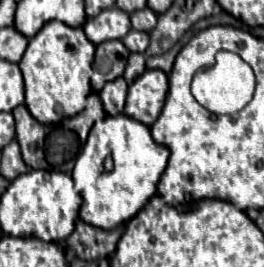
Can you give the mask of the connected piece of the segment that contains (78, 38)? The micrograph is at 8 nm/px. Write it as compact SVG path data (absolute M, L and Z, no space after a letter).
M49 21L43 25L43 29L29 39L29 47L23 55L23 59L19 61L19 69L23 73L23 81L25 81L25 107L27 111L41 123L41 125L49 125L49 123L59 123L67 117L73 117L77 113L81 113L87 105L87 97L92 92L91 76L93 73L93 62L95 57L95 45L85 37L83 29L77 27L69 27L61 21Z

